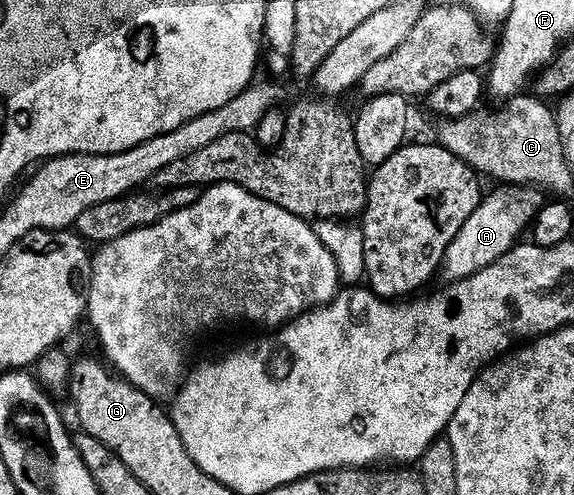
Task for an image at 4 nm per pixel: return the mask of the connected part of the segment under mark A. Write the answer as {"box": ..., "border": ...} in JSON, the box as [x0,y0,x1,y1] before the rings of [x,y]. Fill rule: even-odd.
{"box":[441,184,545,283],"border":[[[503,184],[495,189],[499,190],[493,191],[488,198],[486,195],[480,201],[473,216],[465,220],[461,232],[453,236],[453,244],[449,244],[441,267],[442,277],[447,277],[448,283],[465,280],[481,272],[481,268],[489,268],[489,264],[501,260],[501,256],[509,253],[522,239],[519,238],[522,234],[524,237],[525,231],[534,222],[540,206],[545,202],[545,198],[542,198],[544,195],[530,186]]]}

